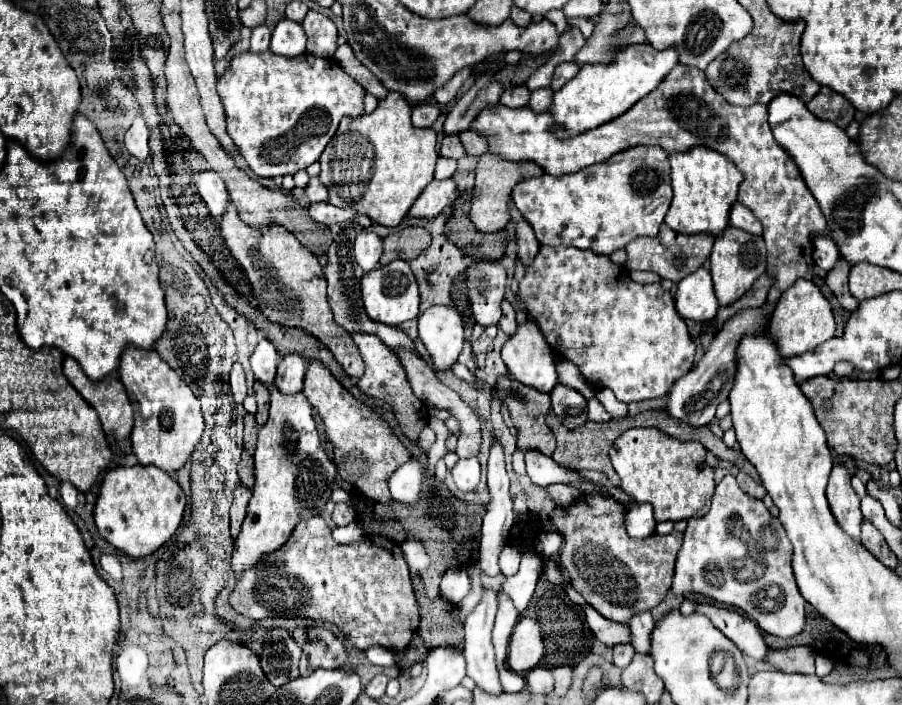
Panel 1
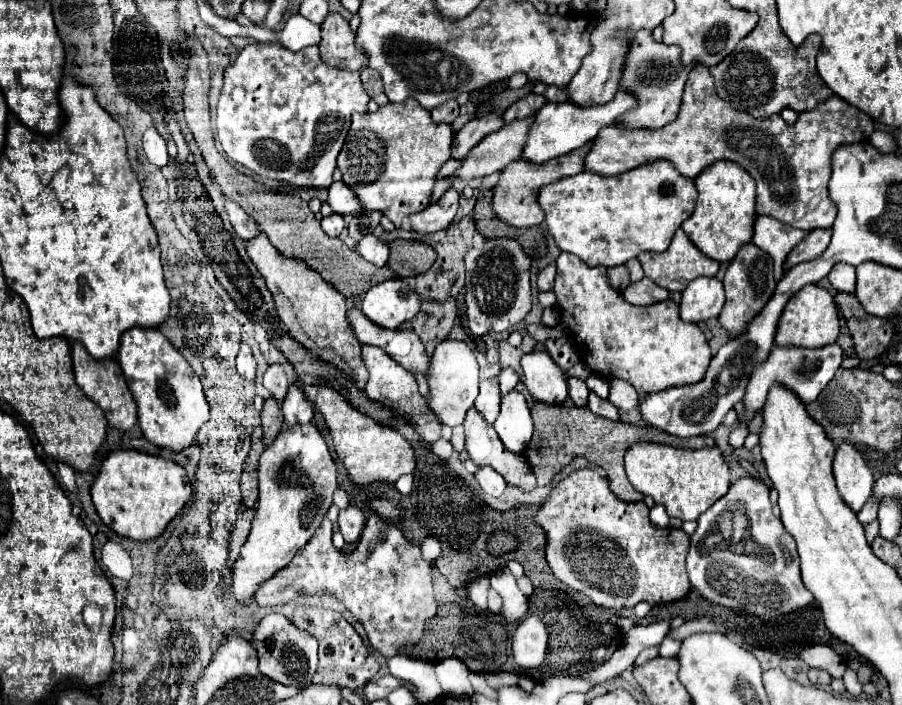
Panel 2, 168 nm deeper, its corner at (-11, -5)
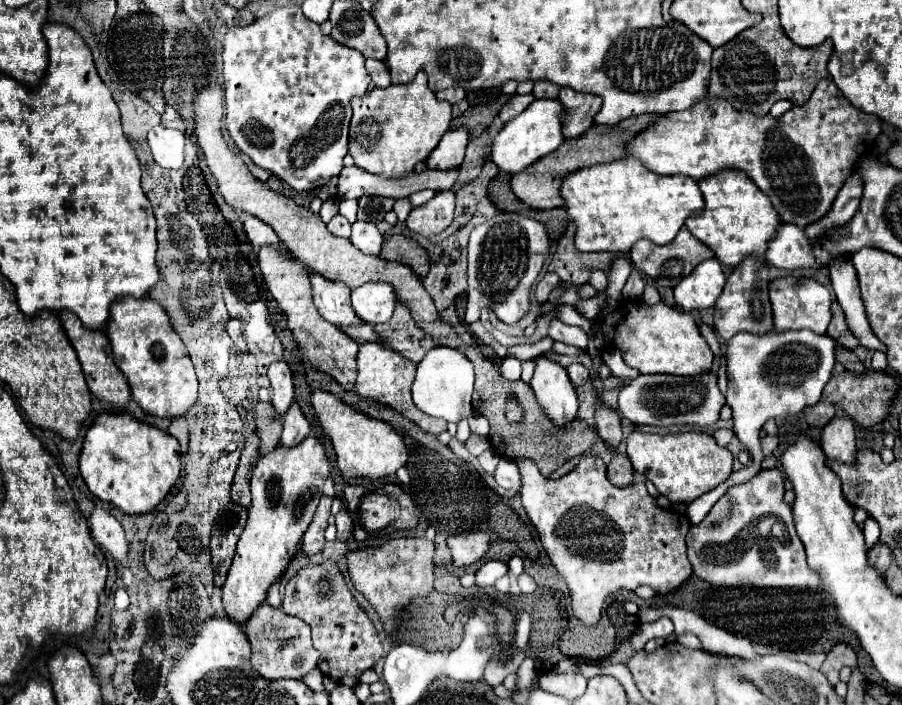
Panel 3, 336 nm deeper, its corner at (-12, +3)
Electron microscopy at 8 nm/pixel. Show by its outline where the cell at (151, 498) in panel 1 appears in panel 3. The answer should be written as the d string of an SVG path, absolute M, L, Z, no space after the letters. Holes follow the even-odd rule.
M102 413L84 437L80 473L90 493L126 515L146 515L156 509L180 479L180 471L180 443L172 435L148 427L130 415Z

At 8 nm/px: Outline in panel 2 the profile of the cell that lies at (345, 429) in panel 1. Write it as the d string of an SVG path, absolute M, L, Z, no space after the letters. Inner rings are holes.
M321 385L317 389L315 405L325 419L325 425L329 427L337 457L341 459L341 463L347 469L347 475L353 483L357 483L357 485L367 485L373 481L395 483L401 475L413 473L413 469L415 469L413 449L411 449L409 441L403 435L399 435L393 427L385 427L385 425L373 421L371 417L351 409L351 405L335 389L331 389L327 385Z

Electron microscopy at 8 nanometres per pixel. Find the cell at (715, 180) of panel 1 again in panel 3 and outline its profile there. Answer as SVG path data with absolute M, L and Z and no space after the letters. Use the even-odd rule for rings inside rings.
M724 171L724 175L712 175L712 179L704 179L698 185L704 195L704 211L686 219L688 231L706 243L720 263L730 267L736 267L746 255L764 255L768 239L774 237L780 225L780 217L756 183L744 171Z

